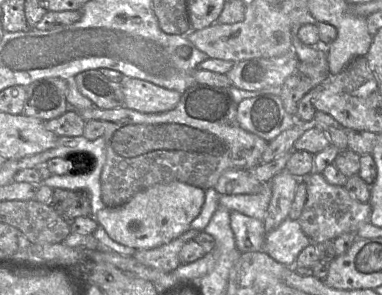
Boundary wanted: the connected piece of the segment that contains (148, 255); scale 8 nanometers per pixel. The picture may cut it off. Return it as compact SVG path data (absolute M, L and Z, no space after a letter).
M190 228L167 244L152 249L136 250L133 257L146 266L164 272L173 272L180 265L180 250L199 233L200 231Z

